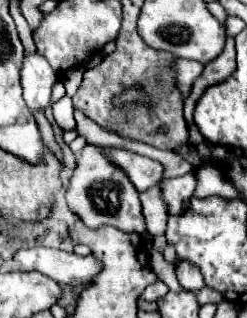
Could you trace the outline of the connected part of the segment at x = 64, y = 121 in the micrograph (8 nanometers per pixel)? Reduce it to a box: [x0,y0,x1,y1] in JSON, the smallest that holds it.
[52,96,76,130]

